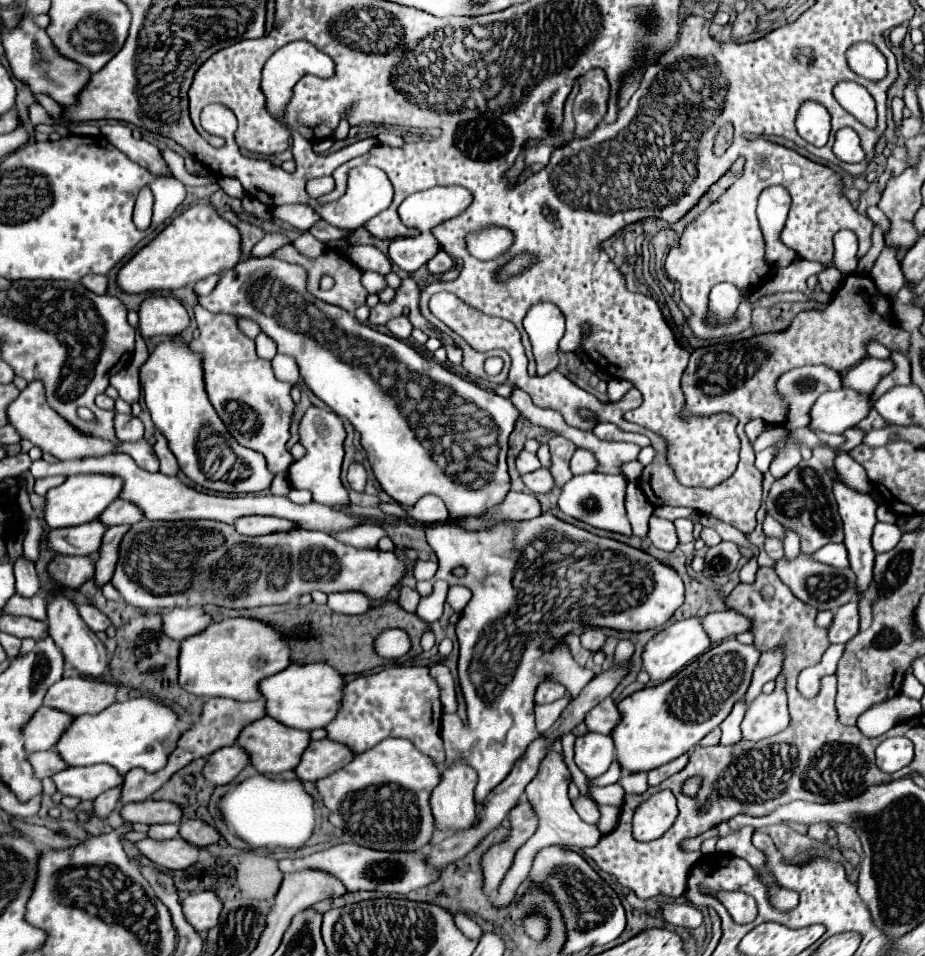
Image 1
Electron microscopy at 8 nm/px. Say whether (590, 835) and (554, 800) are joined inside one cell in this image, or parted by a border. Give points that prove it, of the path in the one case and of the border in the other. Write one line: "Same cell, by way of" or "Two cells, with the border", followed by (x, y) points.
Same cell, by way of (565, 826)

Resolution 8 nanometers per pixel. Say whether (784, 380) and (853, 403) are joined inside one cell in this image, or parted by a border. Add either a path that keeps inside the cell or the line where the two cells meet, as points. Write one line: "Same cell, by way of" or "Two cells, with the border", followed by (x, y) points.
Two cells, with the border (807, 427), (809, 422), (809, 411), (812, 409), (814, 402), (816, 402), (816, 400), (822, 394), (825, 394), (829, 391), (839, 390), (841, 387)

